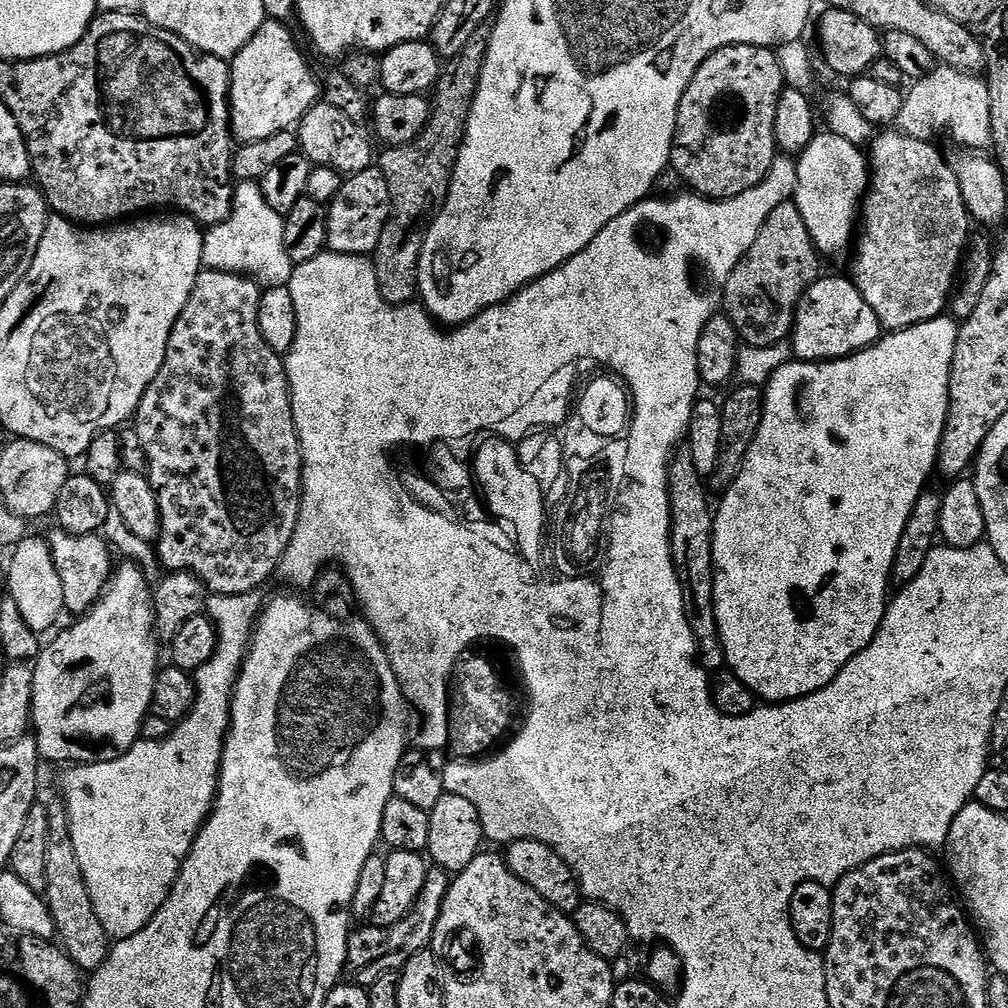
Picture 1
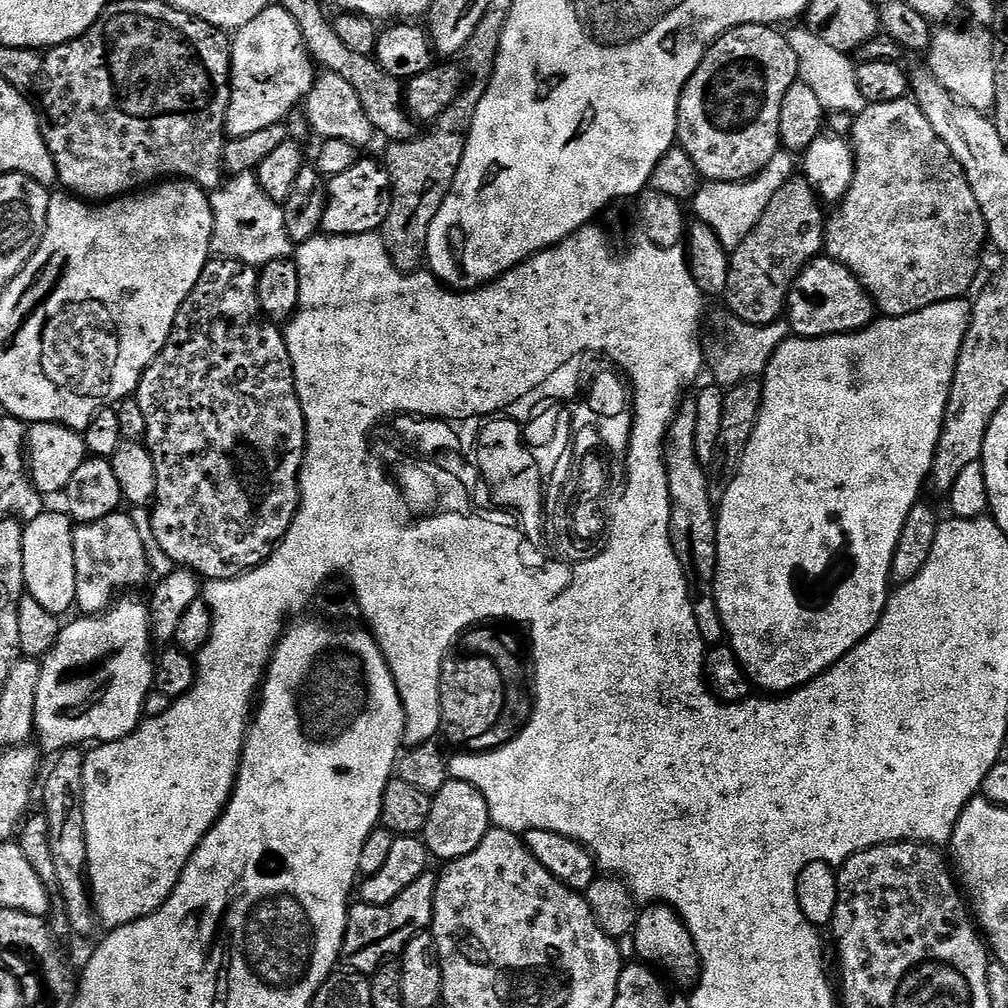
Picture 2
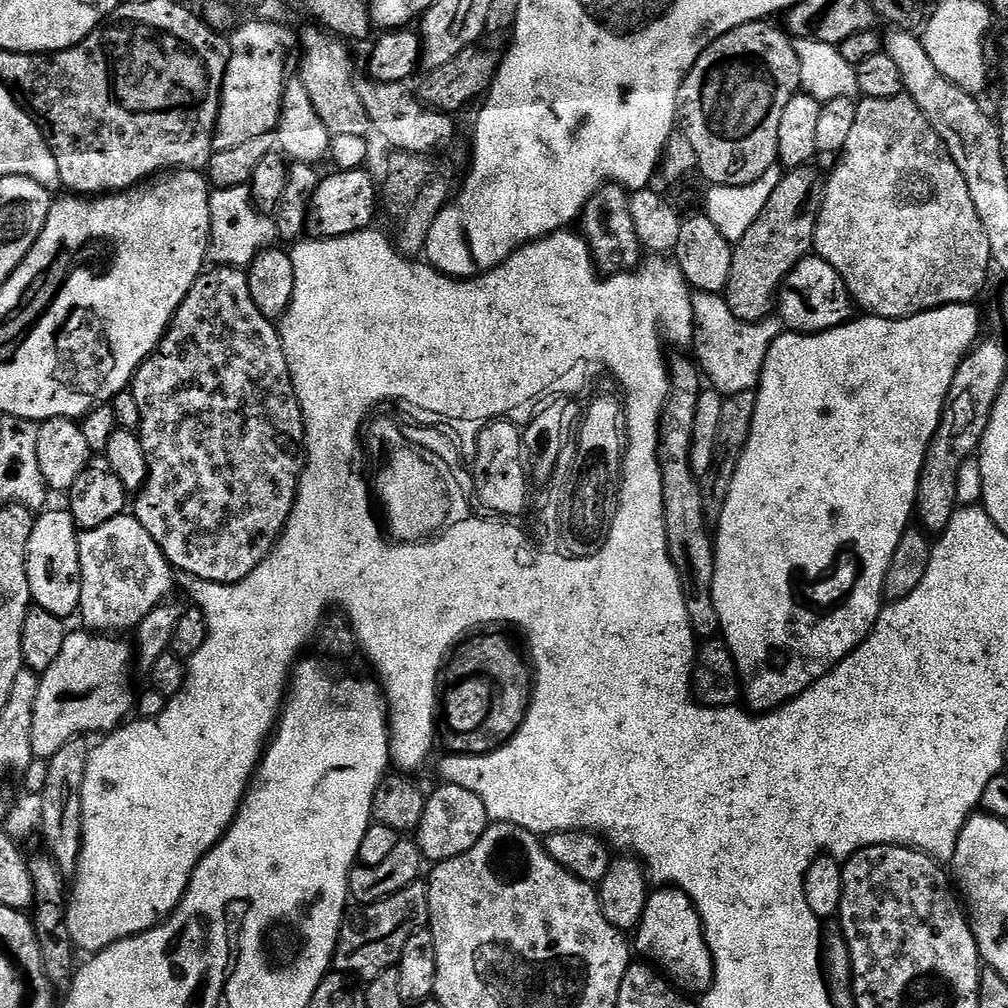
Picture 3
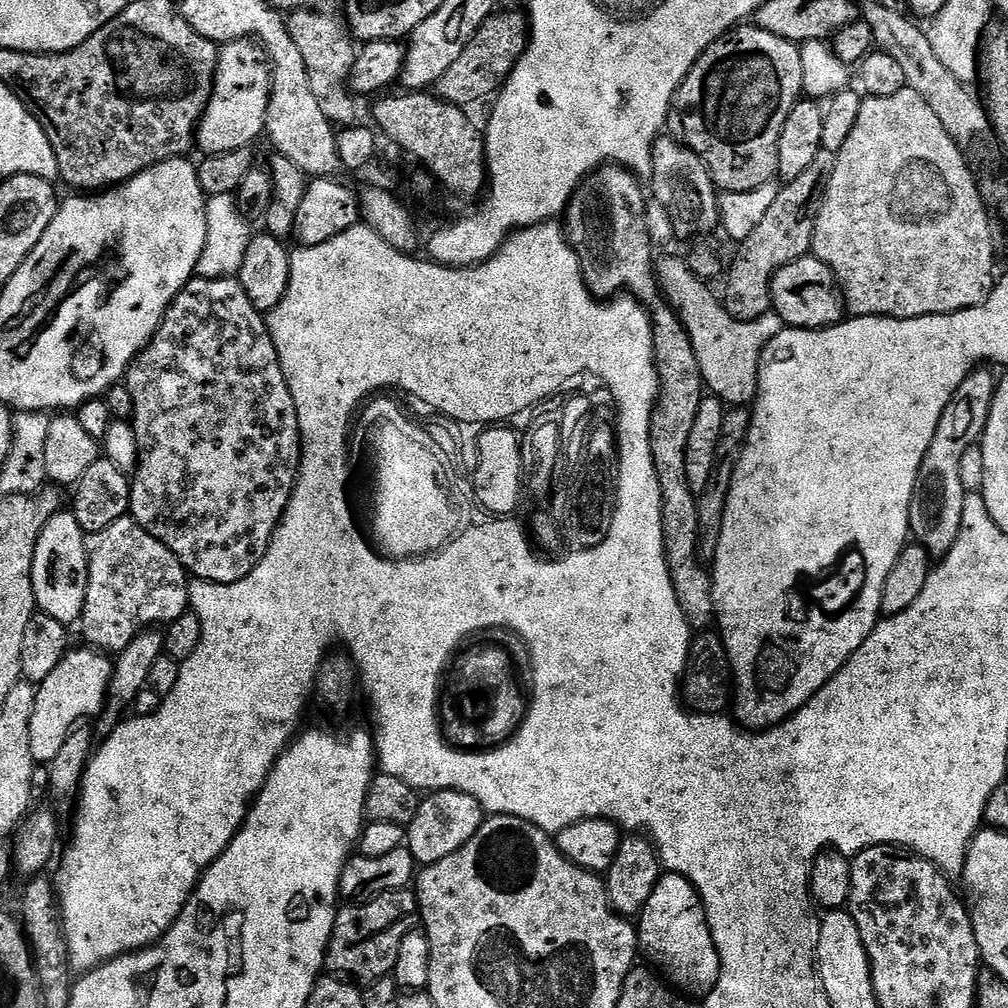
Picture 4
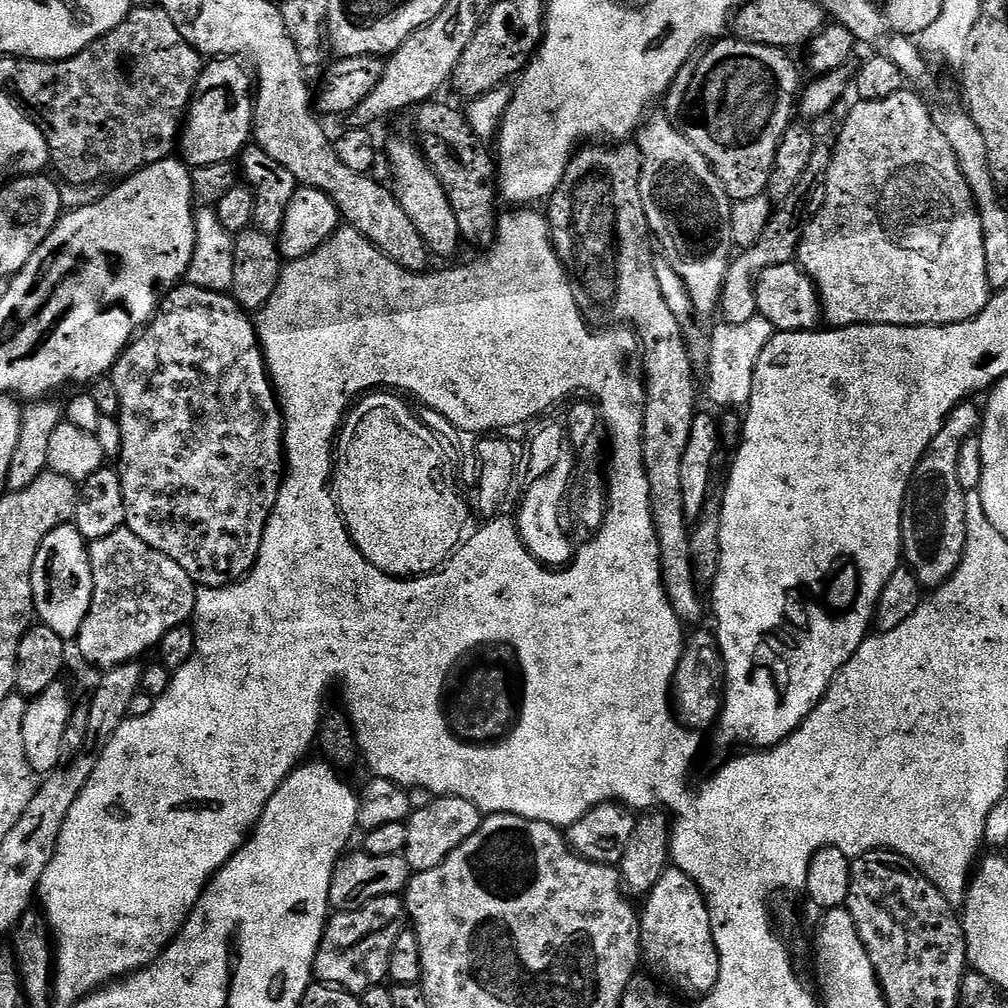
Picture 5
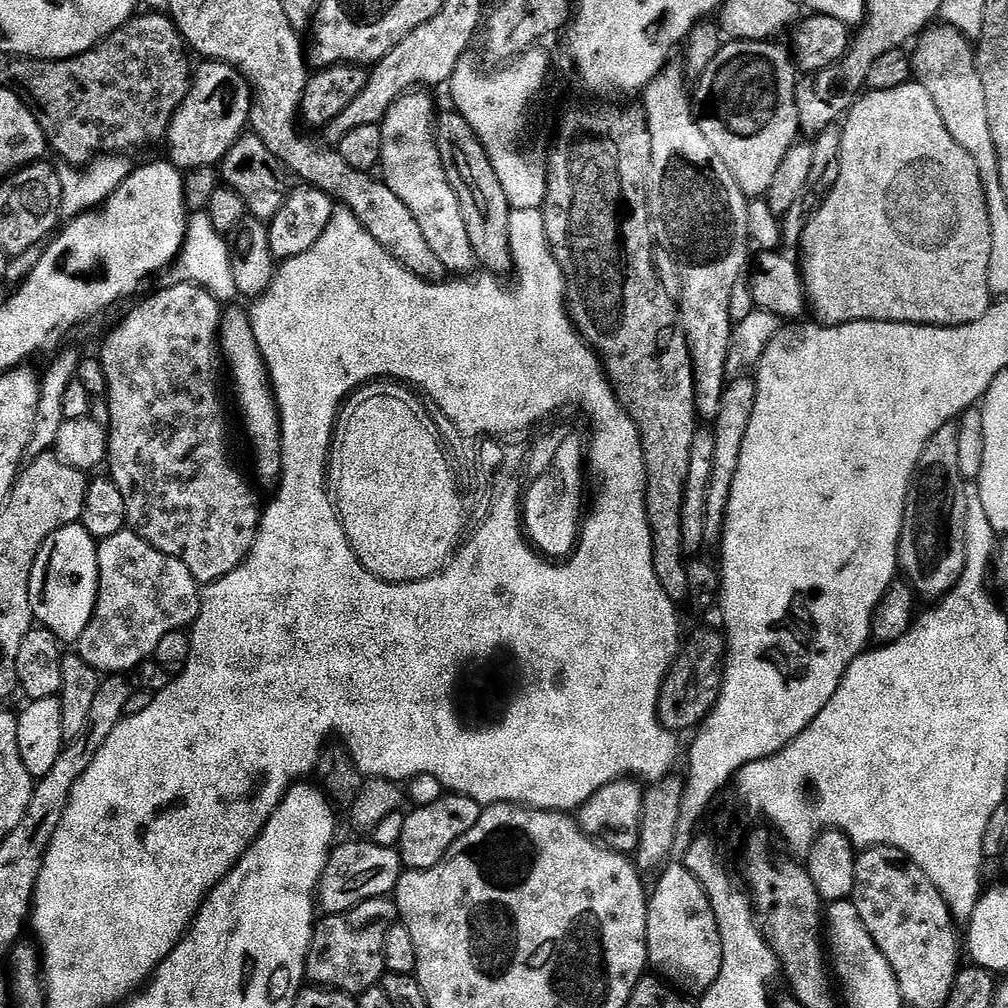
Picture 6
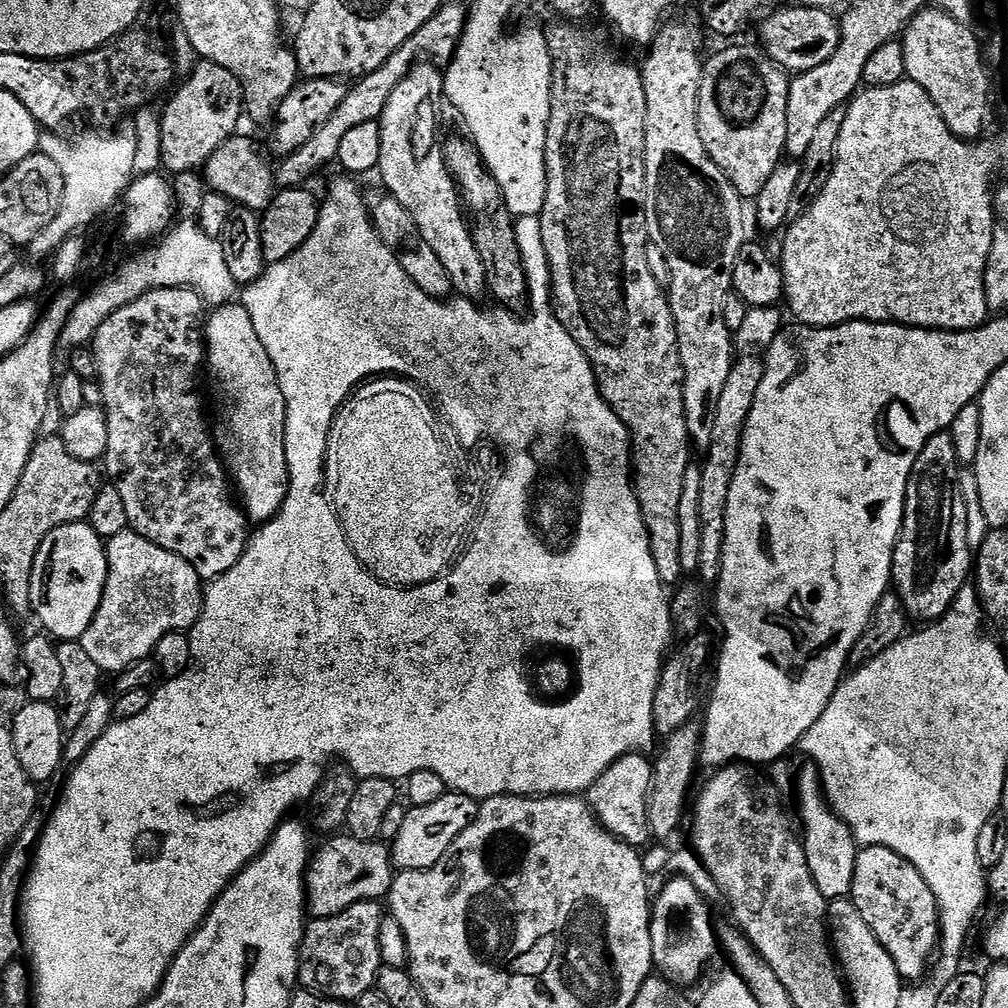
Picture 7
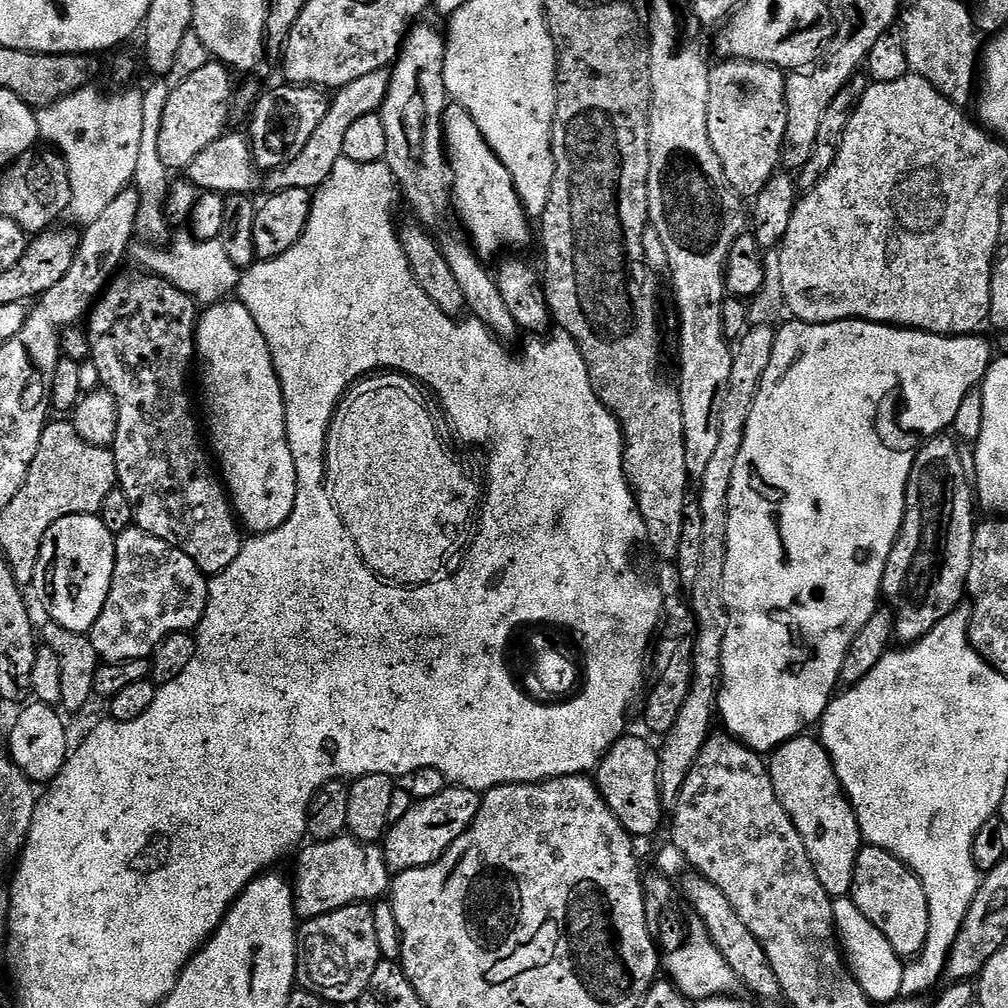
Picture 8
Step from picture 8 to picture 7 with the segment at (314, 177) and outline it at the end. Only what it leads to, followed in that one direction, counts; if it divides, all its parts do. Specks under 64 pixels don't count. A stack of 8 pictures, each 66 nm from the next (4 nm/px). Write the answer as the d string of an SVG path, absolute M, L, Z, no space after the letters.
M445 2L436 11L434 18L430 18L430 22L426 22L426 26L422 26L422 30L415 32L394 55L386 58L386 62L382 62L382 66L378 70L359 77L349 87L342 104L338 106L329 120L314 130L313 137L304 146L281 163L284 165L278 168L279 183L284 186L303 185L307 176L312 176L315 172L322 171L328 163L333 163L338 154L338 146L342 146L342 137L353 126L362 126L362 122L374 122L380 119L382 110L386 110L386 102L390 102L390 94L394 94L394 86L398 86L398 82L402 82L406 78L408 71L421 57L431 58L436 62L447 62L452 59L460 44L467 21L468 8L465 5Z

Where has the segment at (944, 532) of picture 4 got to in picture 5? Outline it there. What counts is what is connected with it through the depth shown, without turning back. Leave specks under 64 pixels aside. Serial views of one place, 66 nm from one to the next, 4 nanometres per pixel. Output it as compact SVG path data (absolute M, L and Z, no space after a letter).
M962 402L938 430L930 442L920 465L914 470L908 484L908 498L904 505L903 551L914 560L920 583L924 586L939 586L952 576L952 572L964 556L968 541L968 519L966 518L966 489L958 482L958 450L966 438L977 435L982 424L981 405Z

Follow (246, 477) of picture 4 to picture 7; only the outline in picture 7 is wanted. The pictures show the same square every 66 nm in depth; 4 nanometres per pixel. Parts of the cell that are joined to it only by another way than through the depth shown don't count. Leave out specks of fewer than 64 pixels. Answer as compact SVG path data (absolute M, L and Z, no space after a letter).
M155 288L142 294L134 302L122 306L114 314L110 314L110 318L106 318L102 326L98 326L98 334L92 339L90 345L90 353L92 352L93 358L96 359L96 372L100 375L96 376L105 400L103 409L108 413L108 449L104 452L102 464L103 467L108 467L108 472L112 475L111 483L116 486L118 493L122 496L128 528L154 546L178 554L183 560L190 562L190 566L194 566L201 581L211 582L222 574L226 574L226 570L230 570L230 566L234 566L238 558L242 558L250 539L250 521L230 487L230 477L216 447L213 429L211 427L208 429L204 400L200 397L200 368L202 372L206 364L205 327L206 305L198 293L189 288Z

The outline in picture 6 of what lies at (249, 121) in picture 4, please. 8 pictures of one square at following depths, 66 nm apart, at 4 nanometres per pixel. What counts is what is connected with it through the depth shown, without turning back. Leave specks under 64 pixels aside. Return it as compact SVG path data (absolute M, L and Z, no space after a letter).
M208 60L195 69L192 85L168 127L167 159L175 168L187 170L198 166L216 166L249 127L252 90L248 80L232 64Z

